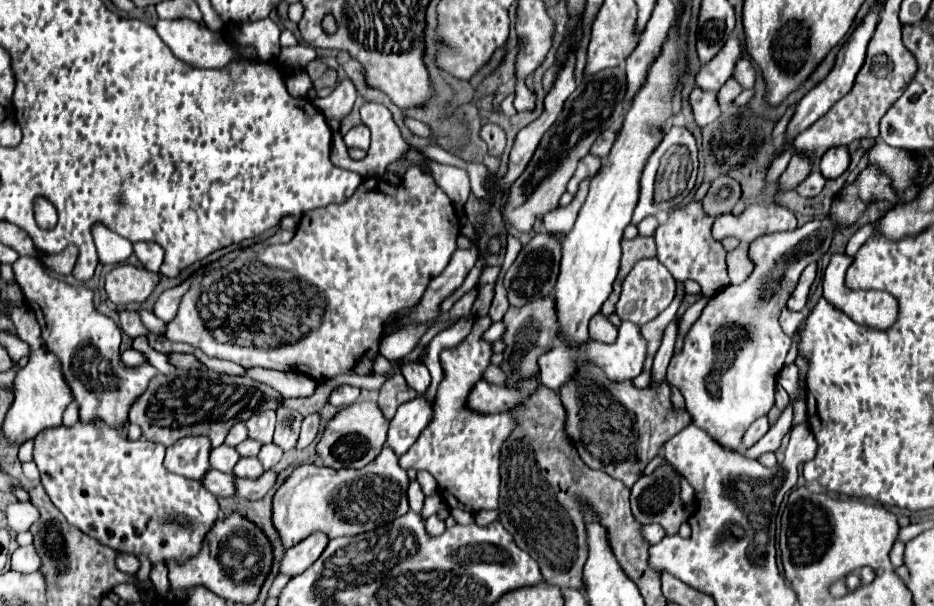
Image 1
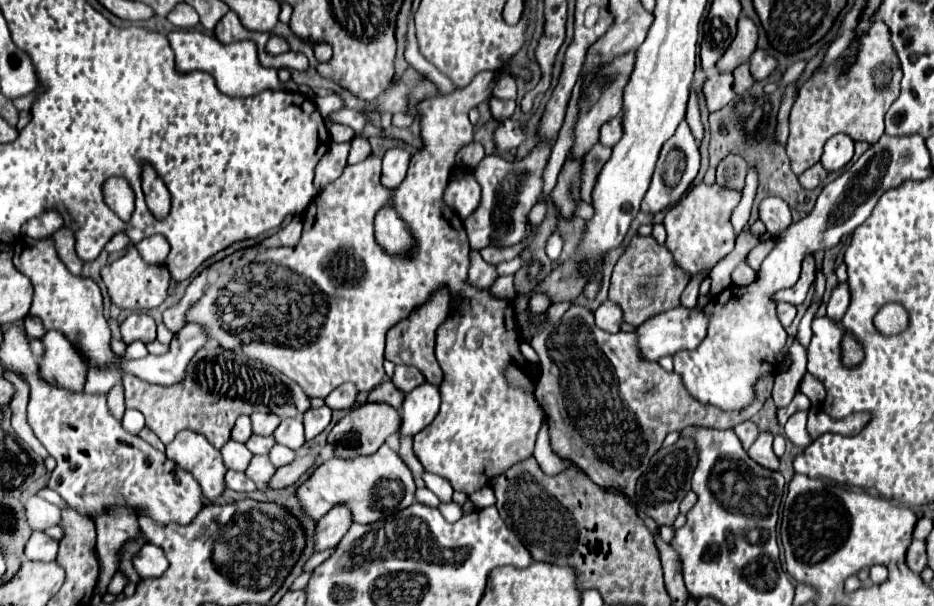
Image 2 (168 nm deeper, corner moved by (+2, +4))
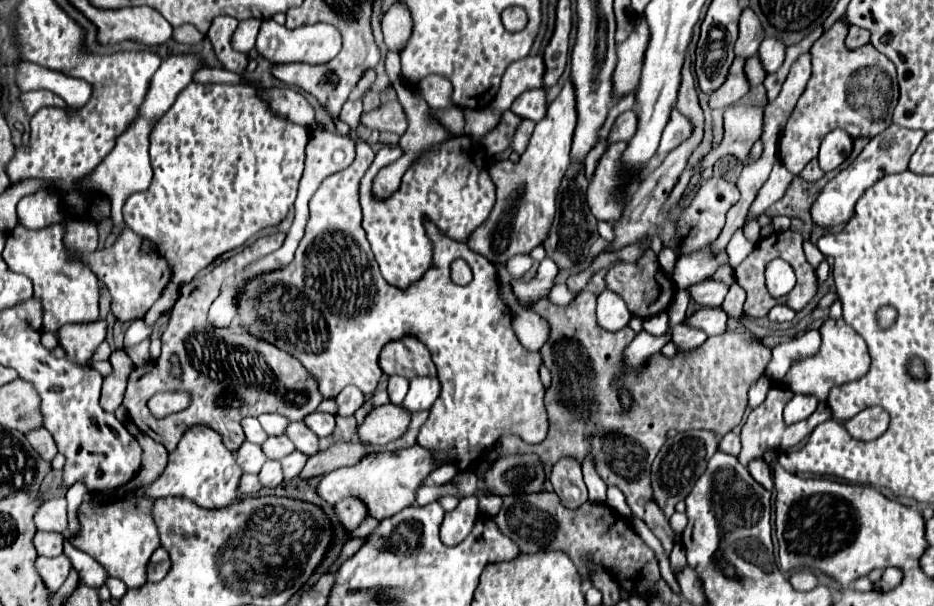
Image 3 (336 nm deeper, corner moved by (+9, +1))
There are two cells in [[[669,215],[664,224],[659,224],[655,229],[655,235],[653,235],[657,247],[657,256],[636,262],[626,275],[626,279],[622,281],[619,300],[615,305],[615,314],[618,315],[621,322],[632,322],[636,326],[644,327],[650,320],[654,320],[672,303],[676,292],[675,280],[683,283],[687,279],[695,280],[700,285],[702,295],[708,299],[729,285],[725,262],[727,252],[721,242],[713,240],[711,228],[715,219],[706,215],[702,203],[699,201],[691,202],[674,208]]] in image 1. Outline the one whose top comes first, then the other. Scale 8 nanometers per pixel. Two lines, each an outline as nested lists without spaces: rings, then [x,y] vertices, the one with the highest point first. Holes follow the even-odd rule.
[[[699,201],[674,208],[669,215],[653,235],[657,247],[655,257],[666,266],[675,280],[683,283],[687,279],[695,280],[700,285],[702,295],[710,299],[729,285],[725,262],[727,252],[722,243],[714,241],[711,235],[715,219],[706,215]]]
[[[658,258],[639,260],[622,281],[619,300],[615,305],[615,314],[621,322],[632,322],[636,326],[644,327],[668,308],[675,292],[675,279]]]

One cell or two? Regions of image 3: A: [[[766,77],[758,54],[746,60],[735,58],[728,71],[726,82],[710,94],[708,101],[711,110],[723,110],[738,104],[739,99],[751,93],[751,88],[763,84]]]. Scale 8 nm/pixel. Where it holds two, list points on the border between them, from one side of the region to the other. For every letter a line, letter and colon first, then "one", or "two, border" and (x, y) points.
A: two, border (745, 60), (743, 72), (746, 83), (750, 88)

